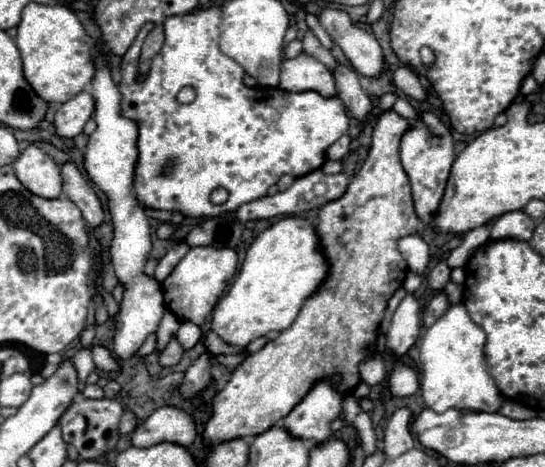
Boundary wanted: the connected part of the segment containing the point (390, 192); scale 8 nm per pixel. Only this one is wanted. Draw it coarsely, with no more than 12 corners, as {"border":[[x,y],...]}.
{"border":[[385,111],[319,209],[327,279],[215,395],[205,447],[259,435],[359,365],[423,227]]}

